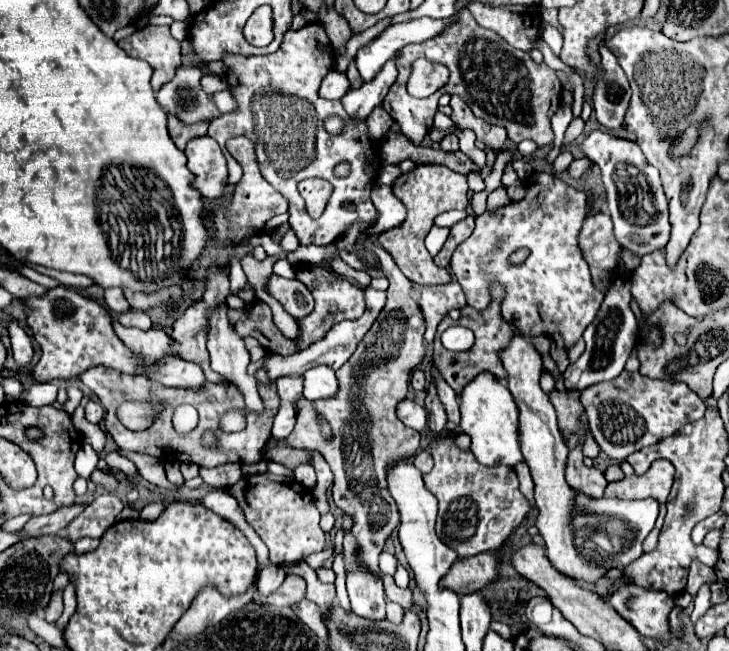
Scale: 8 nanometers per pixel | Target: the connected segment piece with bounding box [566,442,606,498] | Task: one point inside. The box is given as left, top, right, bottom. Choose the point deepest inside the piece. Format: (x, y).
(592, 482)

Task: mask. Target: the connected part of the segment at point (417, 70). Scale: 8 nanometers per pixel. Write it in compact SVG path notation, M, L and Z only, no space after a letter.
M426 60L426 66L412 66L408 92L416 98L426 98L442 88L448 80L448 68Z

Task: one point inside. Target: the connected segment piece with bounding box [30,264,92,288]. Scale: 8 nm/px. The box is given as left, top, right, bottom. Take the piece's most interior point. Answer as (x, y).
(69, 279)

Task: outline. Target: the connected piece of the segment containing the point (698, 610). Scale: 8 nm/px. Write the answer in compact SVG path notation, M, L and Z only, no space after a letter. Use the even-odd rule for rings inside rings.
M698 596L698 602L694 602L694 610L690 614L690 622L694 624L708 608L710 608L710 598L708 596Z

